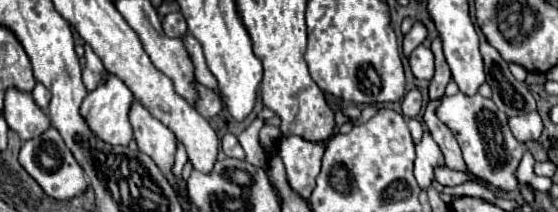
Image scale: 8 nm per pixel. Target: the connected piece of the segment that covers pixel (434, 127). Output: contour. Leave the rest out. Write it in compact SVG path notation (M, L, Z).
M428 102L424 122L426 122L434 142L440 146L440 150L446 158L446 166L450 170L456 170L456 172L468 172L468 168L462 160L462 152L460 152L460 146L458 146L456 138L450 134L450 130L446 130L446 126L442 126L442 122L438 122L438 118L434 114L434 106L438 106L438 102Z

